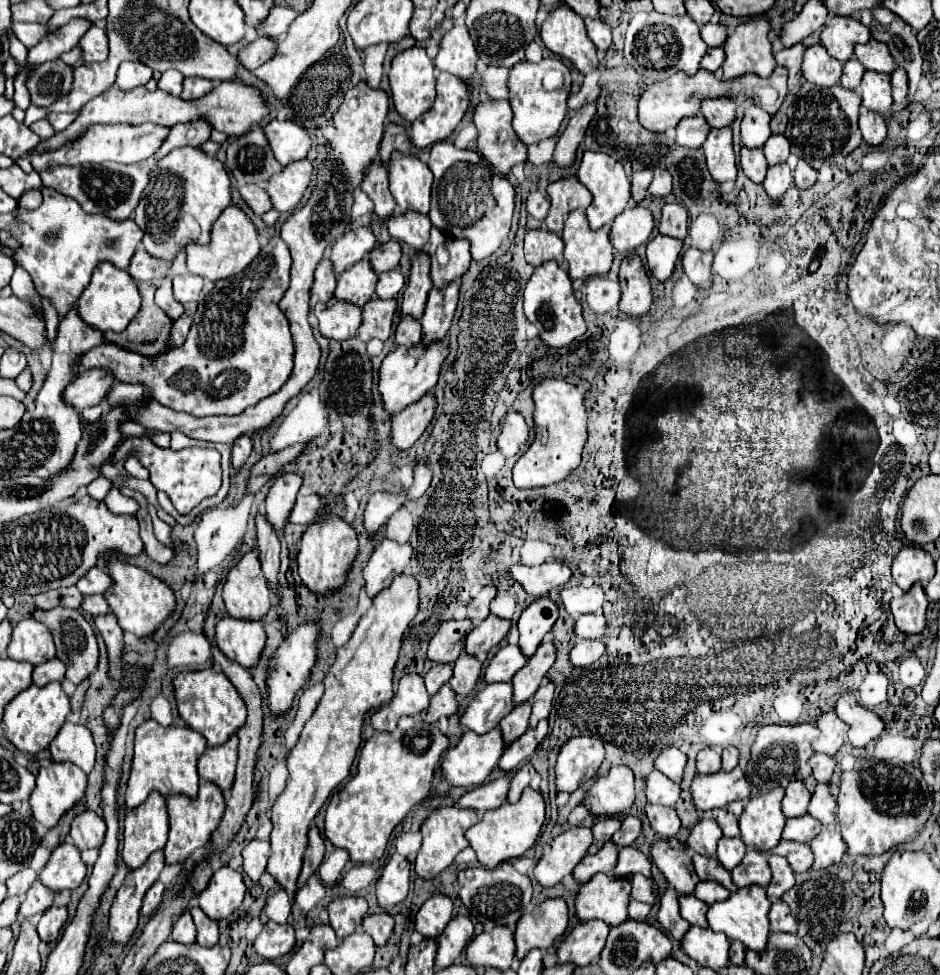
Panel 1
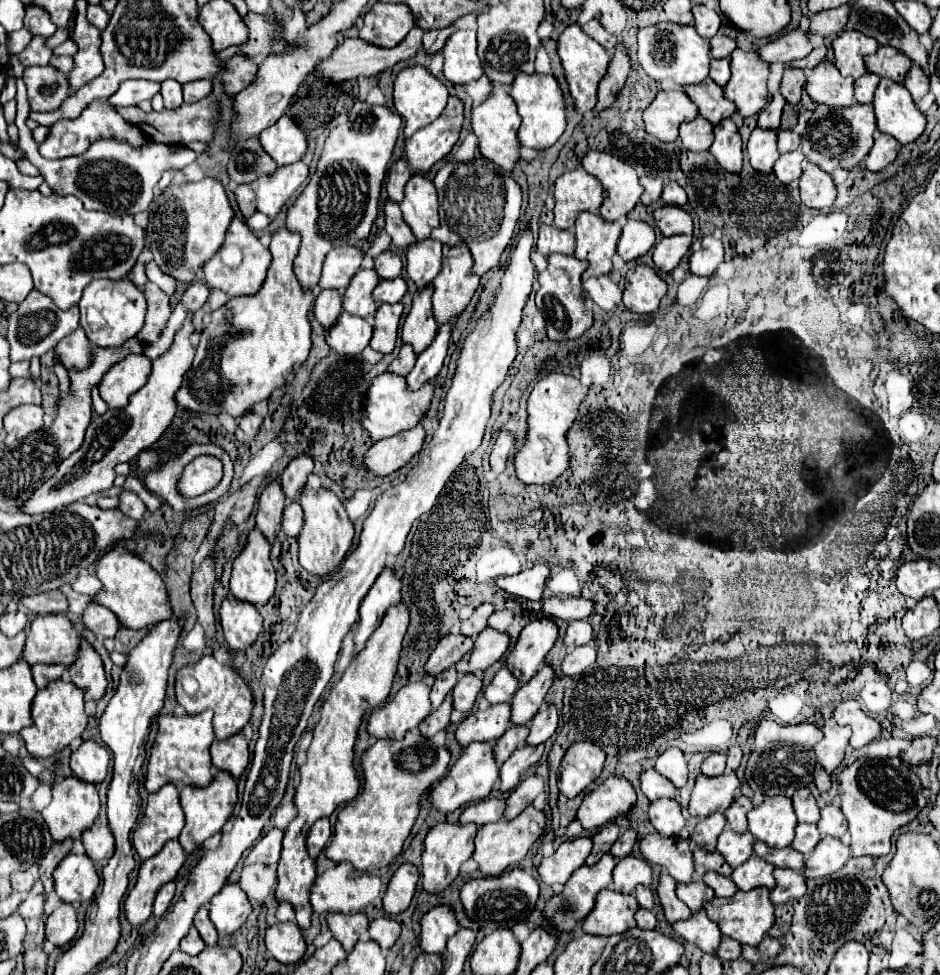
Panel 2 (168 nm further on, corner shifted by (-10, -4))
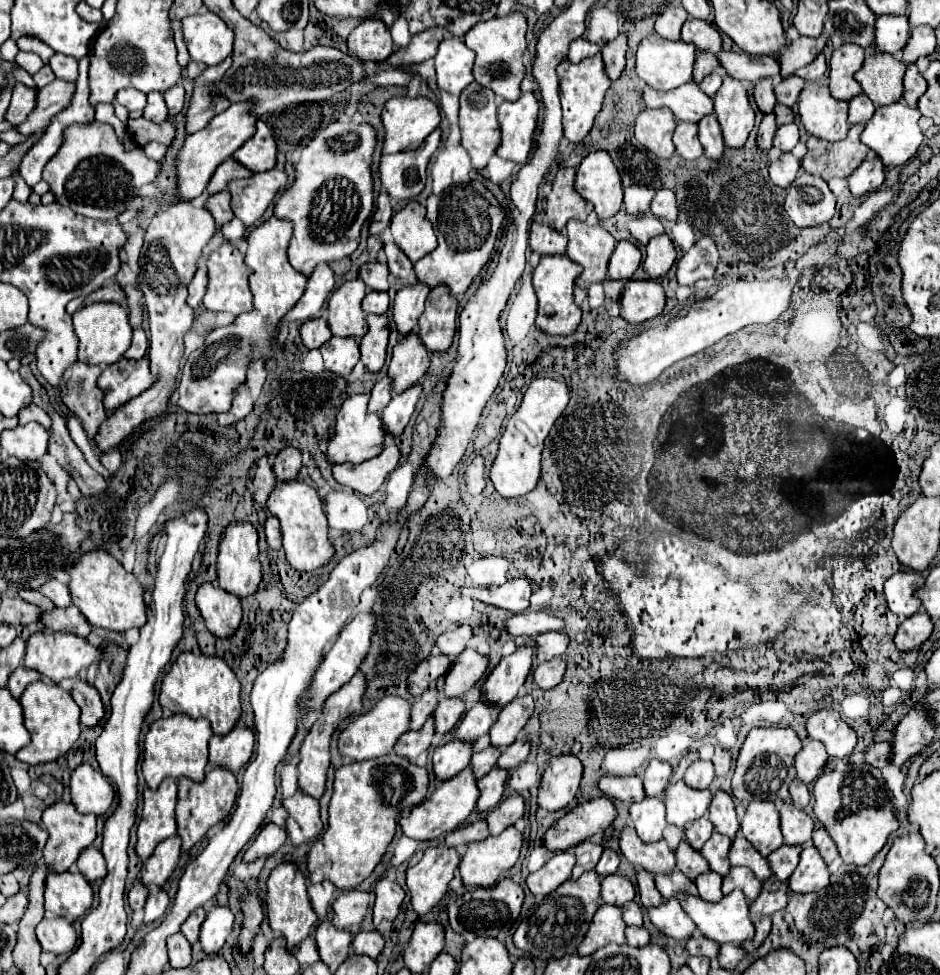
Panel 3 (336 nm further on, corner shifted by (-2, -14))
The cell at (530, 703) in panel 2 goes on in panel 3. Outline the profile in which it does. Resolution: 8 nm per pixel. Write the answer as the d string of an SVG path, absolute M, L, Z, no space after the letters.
M532 695L516 697L508 705L504 705L498 715L498 721L490 729L492 745L508 747L518 737L518 733L524 729L524 725L528 723L532 711L534 711Z

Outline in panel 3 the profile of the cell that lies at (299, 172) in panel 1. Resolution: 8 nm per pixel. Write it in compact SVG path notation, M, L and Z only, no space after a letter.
M278 169L254 173L250 179L230 183L234 215L246 227L252 227L260 221L272 199L286 189L288 189L288 175Z

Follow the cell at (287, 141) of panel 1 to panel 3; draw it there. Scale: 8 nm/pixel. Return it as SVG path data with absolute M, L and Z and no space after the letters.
M258 121L256 127L258 131L254 133L254 137L246 141L232 157L244 163L244 167L248 167L250 171L270 171L276 167L278 155L274 133L264 121Z

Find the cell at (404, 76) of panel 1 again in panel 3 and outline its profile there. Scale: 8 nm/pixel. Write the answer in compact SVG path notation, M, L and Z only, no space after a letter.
M392 97L382 111L386 129L382 153L416 149L440 123L440 111L428 97Z

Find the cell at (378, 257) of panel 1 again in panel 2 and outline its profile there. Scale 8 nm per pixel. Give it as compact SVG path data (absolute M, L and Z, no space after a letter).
M384 251L374 257L374 271L380 279L392 279L398 277L402 271L402 261L394 251Z

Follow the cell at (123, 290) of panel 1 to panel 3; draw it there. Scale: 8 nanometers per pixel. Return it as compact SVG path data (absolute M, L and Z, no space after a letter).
M90 303L80 307L74 315L74 331L78 337L78 361L88 365L112 365L132 343L132 325L128 321L128 311L120 303Z

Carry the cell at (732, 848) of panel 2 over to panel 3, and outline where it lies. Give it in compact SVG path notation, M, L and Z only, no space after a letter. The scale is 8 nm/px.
M714 833L702 847L702 857L708 861L710 869L716 871L718 875L728 875L730 871L730 863L728 863L728 847L732 845L732 841L720 833Z

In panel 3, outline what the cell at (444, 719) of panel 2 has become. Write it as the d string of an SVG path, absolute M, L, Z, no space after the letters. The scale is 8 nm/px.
M434 715L428 717L428 721L424 723L422 729L418 729L418 731L408 731L408 735L404 733L404 735L398 739L394 751L396 751L398 755L410 759L410 761L416 761L416 757L430 747L432 737L434 737Z

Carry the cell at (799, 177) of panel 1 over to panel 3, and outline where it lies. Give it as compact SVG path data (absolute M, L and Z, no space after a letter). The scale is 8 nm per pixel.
M810 173L800 175L790 187L784 209L798 227L812 227L824 223L834 215L836 199L822 177Z

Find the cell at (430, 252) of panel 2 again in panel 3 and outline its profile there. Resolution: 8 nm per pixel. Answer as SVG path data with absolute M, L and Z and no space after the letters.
M416 283L416 287L400 287L394 297L394 323L400 335L410 333L416 327L420 313L424 311L424 301L430 293L430 287L424 283Z

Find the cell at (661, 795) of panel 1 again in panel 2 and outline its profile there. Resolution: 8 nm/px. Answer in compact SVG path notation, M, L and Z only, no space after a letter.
M646 769L640 773L640 789L650 801L676 795L676 787L668 785L668 781L664 781L664 777L660 777L660 773L656 773L654 769Z

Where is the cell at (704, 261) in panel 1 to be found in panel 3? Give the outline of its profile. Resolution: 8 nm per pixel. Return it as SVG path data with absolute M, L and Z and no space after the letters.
M710 237L698 239L690 251L678 261L678 283L694 285L700 279L712 279L718 263L718 249Z

